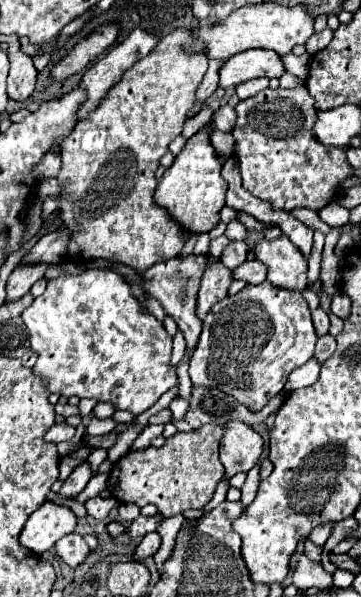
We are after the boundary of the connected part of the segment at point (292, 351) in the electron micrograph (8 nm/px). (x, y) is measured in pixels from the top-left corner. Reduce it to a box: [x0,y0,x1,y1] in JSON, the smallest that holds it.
[188,281,316,413]

